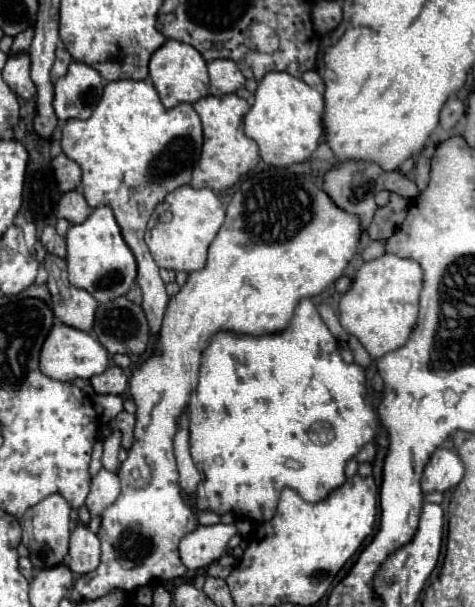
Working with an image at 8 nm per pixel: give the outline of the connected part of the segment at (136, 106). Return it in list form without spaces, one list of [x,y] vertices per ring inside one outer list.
[[[121,79],[107,83],[103,97],[89,119],[69,119],[63,127],[61,147],[83,171],[81,193],[91,209],[107,205],[113,209],[121,235],[137,261],[137,283],[143,291],[143,311],[151,333],[157,335],[169,303],[165,283],[159,277],[143,235],[153,207],[169,195],[169,191],[187,185],[191,171],[199,161],[203,129],[193,105],[181,103],[165,109],[151,81]]]

